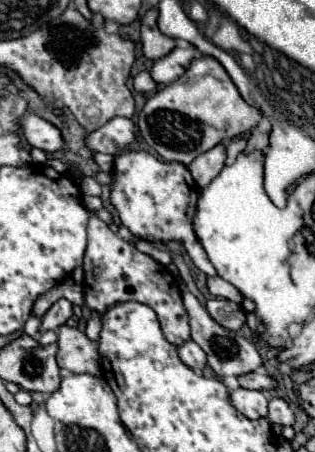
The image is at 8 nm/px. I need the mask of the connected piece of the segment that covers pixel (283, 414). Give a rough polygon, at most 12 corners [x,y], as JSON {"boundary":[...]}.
{"boundary":[[285,399],[269,401],[269,421],[293,425],[295,413]]}

